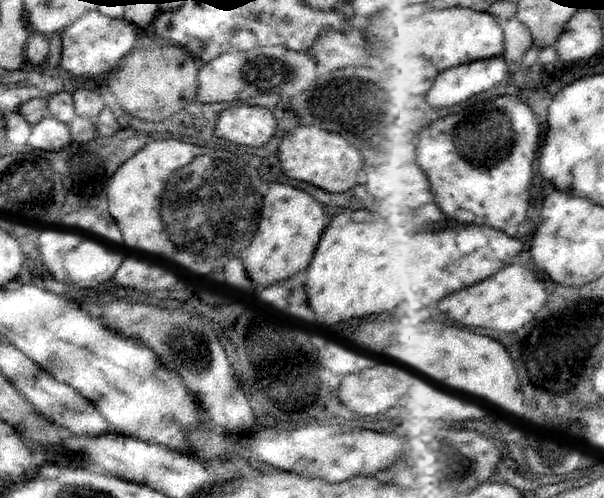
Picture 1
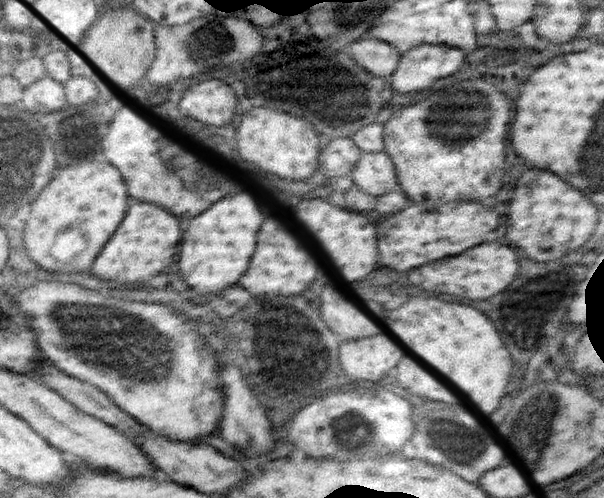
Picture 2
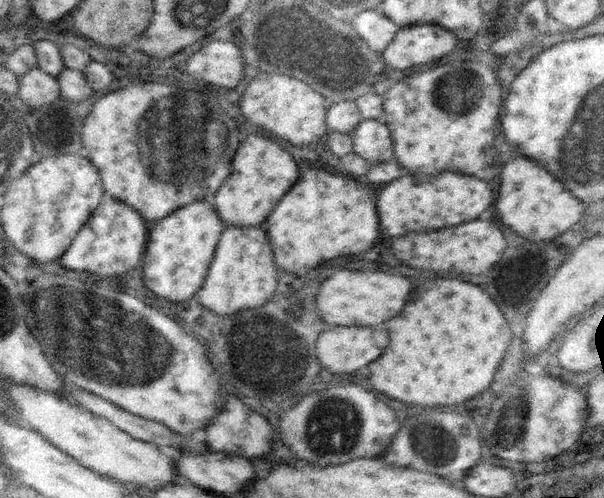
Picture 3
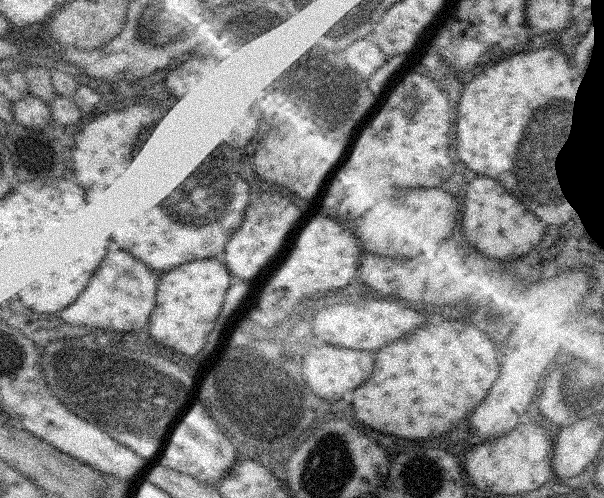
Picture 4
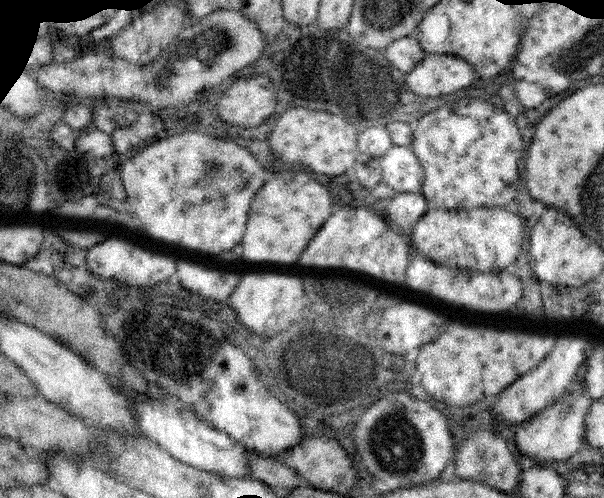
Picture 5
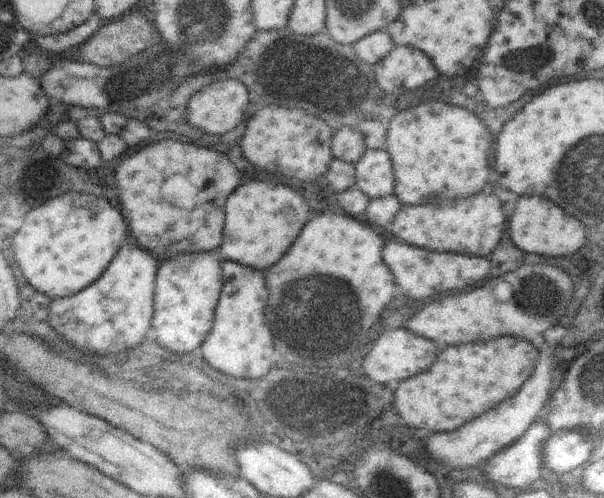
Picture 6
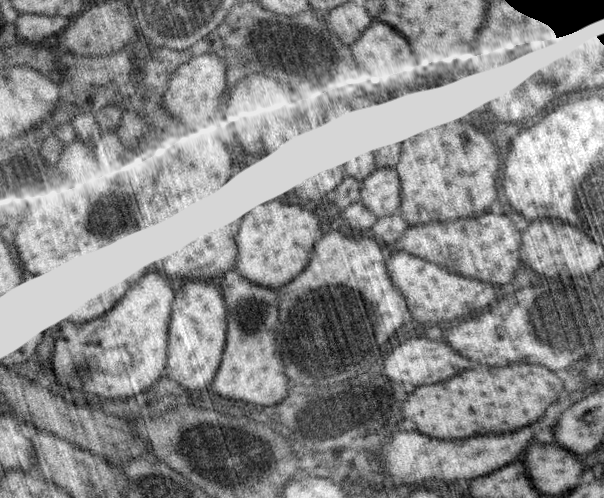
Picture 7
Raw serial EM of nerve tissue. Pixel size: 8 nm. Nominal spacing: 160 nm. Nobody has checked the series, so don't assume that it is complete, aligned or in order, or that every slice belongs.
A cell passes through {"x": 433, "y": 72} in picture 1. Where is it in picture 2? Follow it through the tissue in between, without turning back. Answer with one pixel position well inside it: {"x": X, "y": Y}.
{"x": 380, "y": 58}

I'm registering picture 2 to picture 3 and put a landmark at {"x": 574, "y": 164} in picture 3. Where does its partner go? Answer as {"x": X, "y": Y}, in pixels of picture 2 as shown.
{"x": 578, "y": 186}

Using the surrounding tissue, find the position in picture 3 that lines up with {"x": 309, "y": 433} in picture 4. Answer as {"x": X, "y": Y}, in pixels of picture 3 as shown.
{"x": 326, "y": 401}

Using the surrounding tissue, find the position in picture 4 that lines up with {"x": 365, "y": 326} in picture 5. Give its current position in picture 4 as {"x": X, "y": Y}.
{"x": 303, "y": 367}

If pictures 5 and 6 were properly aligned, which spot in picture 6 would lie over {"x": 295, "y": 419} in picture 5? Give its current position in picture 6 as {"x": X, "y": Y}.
{"x": 277, "y": 446}

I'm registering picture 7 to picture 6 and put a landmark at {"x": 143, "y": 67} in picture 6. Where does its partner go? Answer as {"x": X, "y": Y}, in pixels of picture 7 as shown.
{"x": 124, "y": 44}

